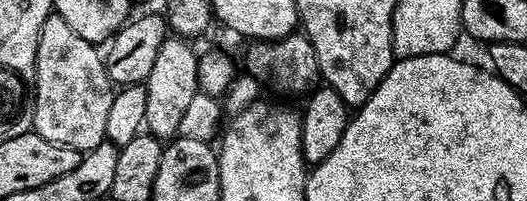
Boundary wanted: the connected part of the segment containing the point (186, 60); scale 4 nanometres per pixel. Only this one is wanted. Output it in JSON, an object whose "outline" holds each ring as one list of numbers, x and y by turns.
{"outline":[[173,34,167,35,160,46,160,54,152,62,152,74,148,74,145,82,146,89,146,123,145,131,151,136,158,137,166,142,177,137,178,127,183,121,187,107,199,92,198,87,198,61,199,53,194,53,194,48,189,39]]}

